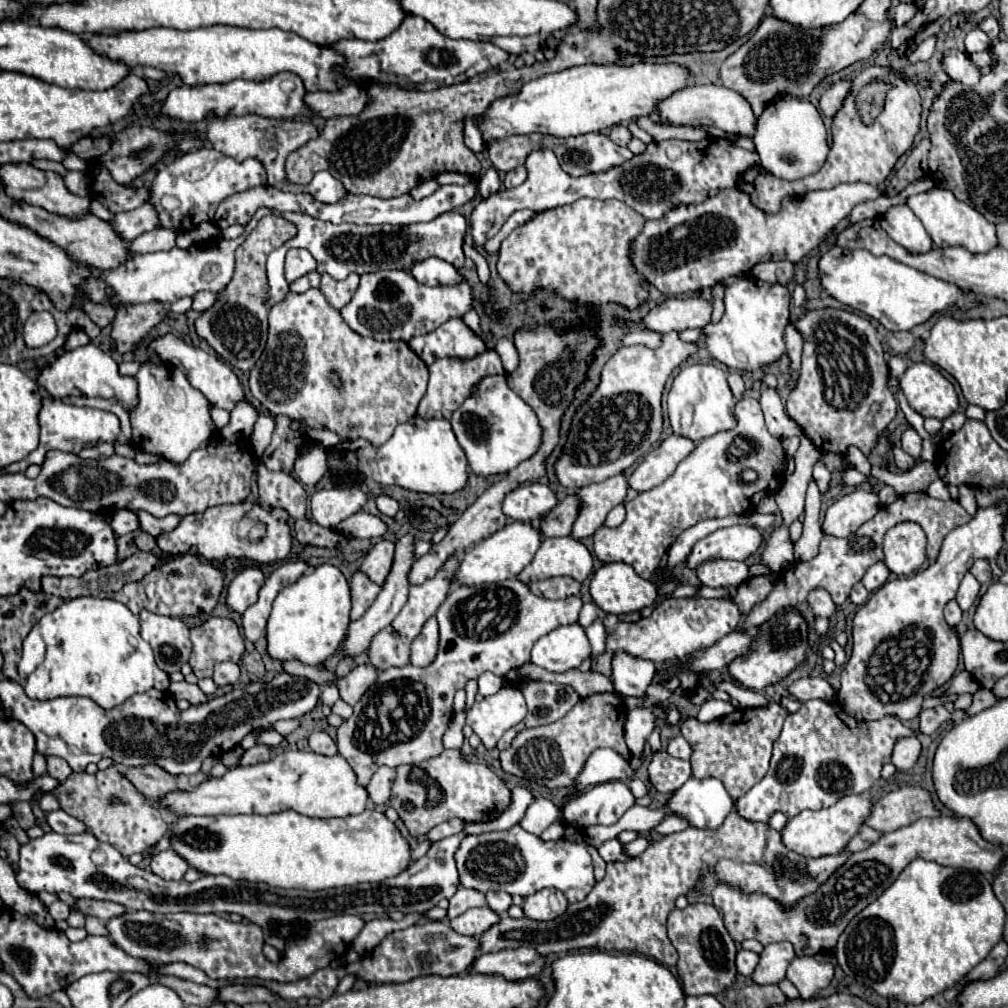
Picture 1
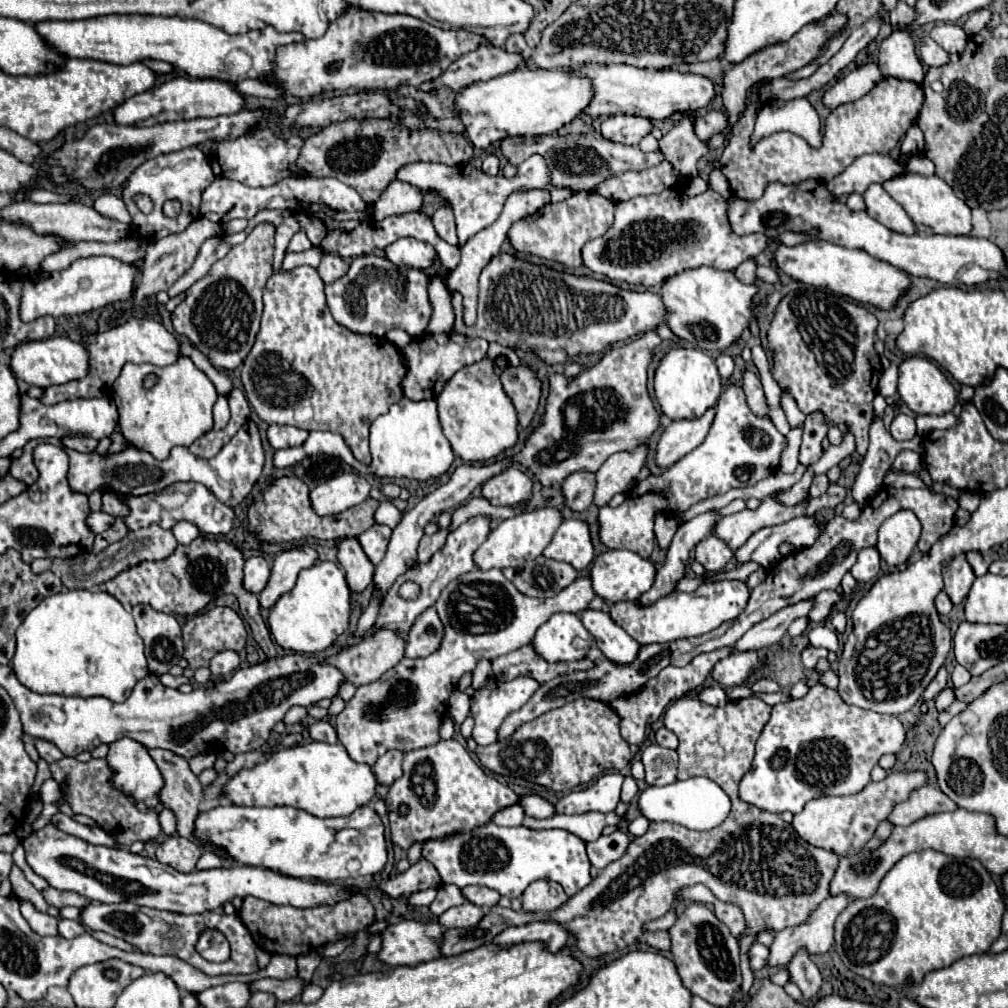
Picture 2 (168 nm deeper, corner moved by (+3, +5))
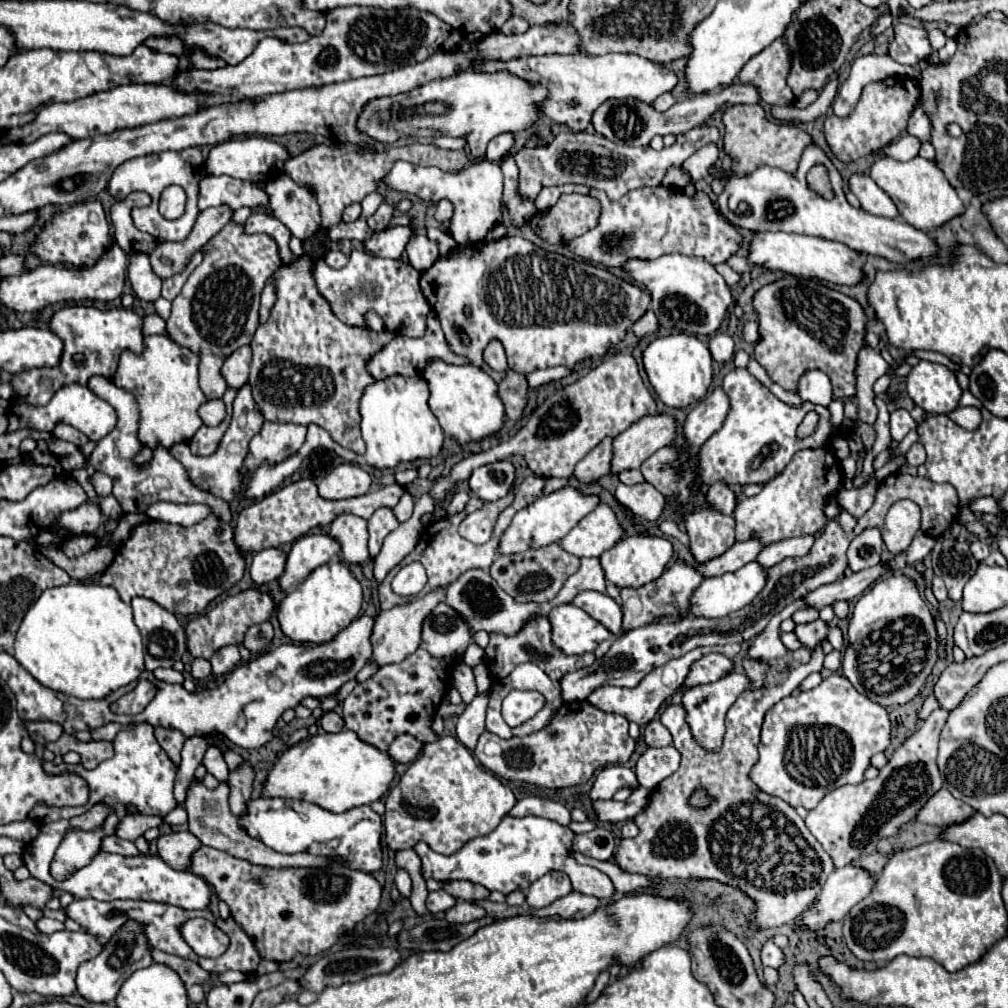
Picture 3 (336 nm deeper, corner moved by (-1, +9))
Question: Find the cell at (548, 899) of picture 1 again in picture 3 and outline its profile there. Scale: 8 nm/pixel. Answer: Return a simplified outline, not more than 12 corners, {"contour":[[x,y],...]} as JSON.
{"contour":[[549,872],[527,890],[529,908],[545,908],[571,892],[563,872]]}

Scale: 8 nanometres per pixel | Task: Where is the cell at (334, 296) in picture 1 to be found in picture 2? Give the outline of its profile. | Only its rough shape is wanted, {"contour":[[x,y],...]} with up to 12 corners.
{"contour":[[327,254],[317,272],[323,282],[345,276],[347,262],[337,254]]}

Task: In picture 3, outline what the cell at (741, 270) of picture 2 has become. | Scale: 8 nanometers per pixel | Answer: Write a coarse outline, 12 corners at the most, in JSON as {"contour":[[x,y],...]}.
{"contour":[[717,264],[717,272],[727,280],[729,286],[741,284],[739,272],[729,264]]}

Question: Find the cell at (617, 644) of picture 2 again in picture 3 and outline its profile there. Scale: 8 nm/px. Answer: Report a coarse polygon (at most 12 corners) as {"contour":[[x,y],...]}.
{"contour":[[585,590],[573,604],[623,634],[621,606],[607,594]]}

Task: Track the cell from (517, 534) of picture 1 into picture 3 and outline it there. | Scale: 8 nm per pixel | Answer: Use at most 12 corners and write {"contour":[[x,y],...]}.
{"contour":[[571,486],[519,510],[499,554],[559,542],[599,504]]}

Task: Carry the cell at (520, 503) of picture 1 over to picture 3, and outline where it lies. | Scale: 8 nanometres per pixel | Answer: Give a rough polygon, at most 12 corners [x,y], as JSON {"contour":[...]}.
{"contour":[[503,460],[477,468],[469,486],[483,502],[509,494],[515,466]]}

